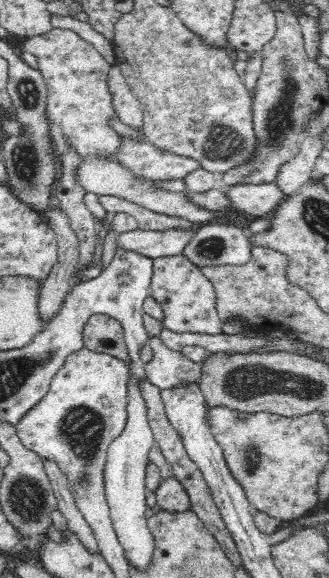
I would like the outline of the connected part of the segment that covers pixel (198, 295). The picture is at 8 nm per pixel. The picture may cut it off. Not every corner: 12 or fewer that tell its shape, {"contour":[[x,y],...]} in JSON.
{"contour":[[188,258],[154,261],[163,328],[218,335],[215,290]]}

